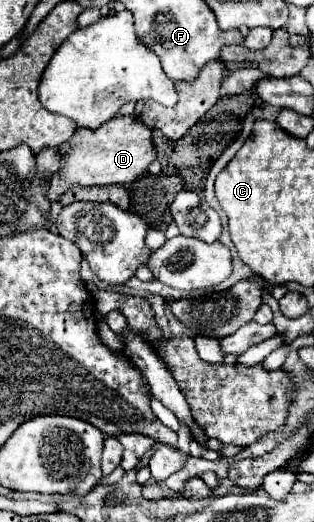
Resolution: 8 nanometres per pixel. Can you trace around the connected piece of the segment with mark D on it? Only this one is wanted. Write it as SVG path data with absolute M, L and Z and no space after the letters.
M121 115L113 117L107 125L101 125L99 129L79 127L75 131L75 135L71 137L71 141L63 143L63 151L65 151L63 165L61 165L59 173L55 175L55 181L61 179L61 191L71 185L125 185L125 183L135 181L155 161L151 129L145 127L141 121L137 121L135 117L121 117Z

